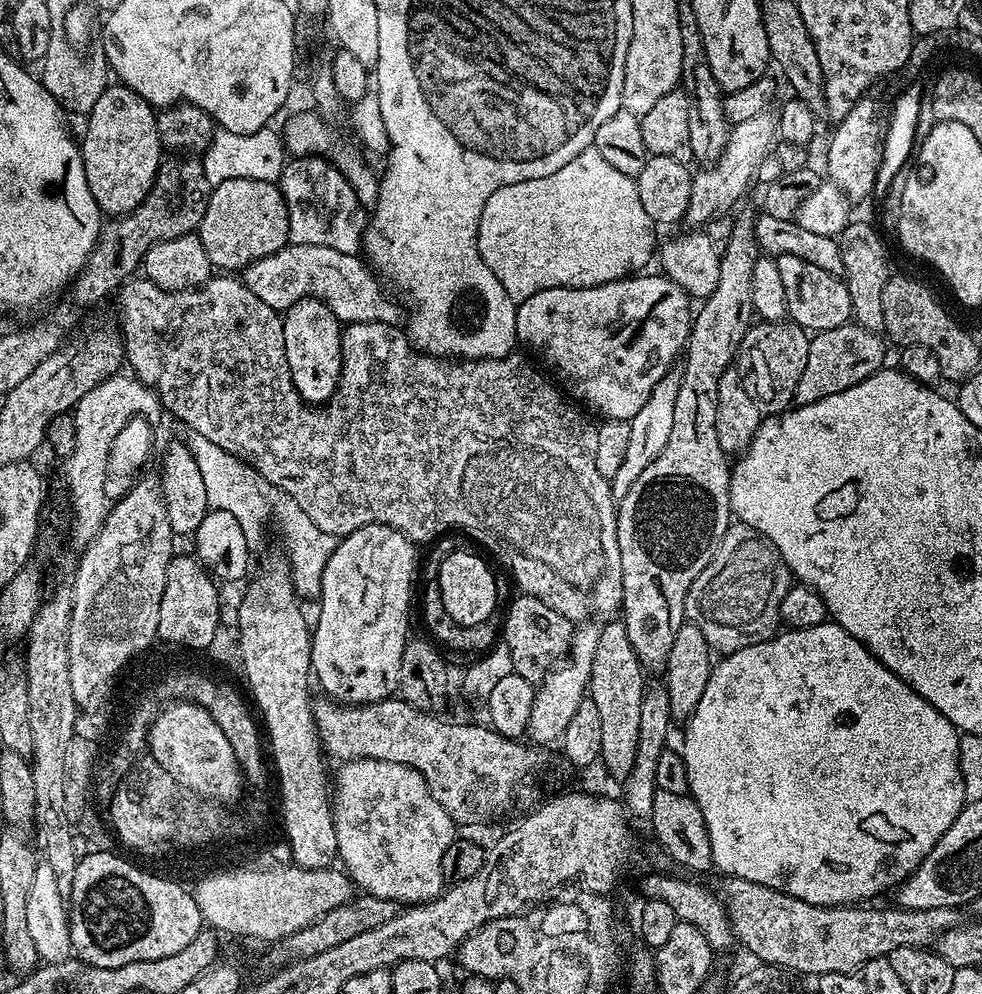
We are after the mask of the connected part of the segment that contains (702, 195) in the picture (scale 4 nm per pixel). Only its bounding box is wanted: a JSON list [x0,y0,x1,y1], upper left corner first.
[684,111,778,226]

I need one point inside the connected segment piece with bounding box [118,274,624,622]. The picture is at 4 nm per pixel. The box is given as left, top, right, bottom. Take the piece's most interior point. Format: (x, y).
(491, 447)

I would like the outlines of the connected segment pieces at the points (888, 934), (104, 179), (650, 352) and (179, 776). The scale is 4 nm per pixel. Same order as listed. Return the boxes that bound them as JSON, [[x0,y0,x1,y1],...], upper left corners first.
[[722,877,962,978],[79,82,162,217],[516,274,694,420],[147,702,245,806]]

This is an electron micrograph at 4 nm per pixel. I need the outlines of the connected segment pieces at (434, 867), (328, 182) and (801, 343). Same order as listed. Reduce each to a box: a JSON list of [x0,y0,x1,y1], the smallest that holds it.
[[332,760,458,906],[280,156,368,253],[734,322,809,416]]

